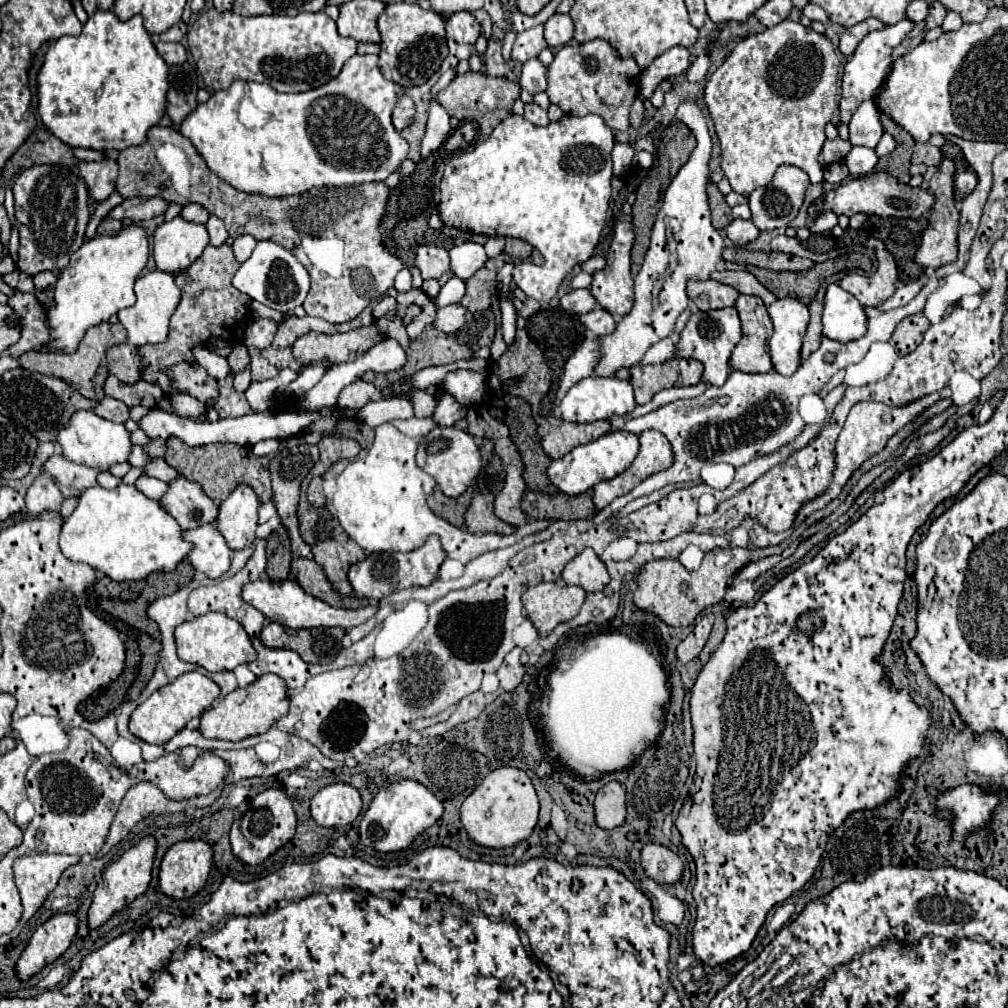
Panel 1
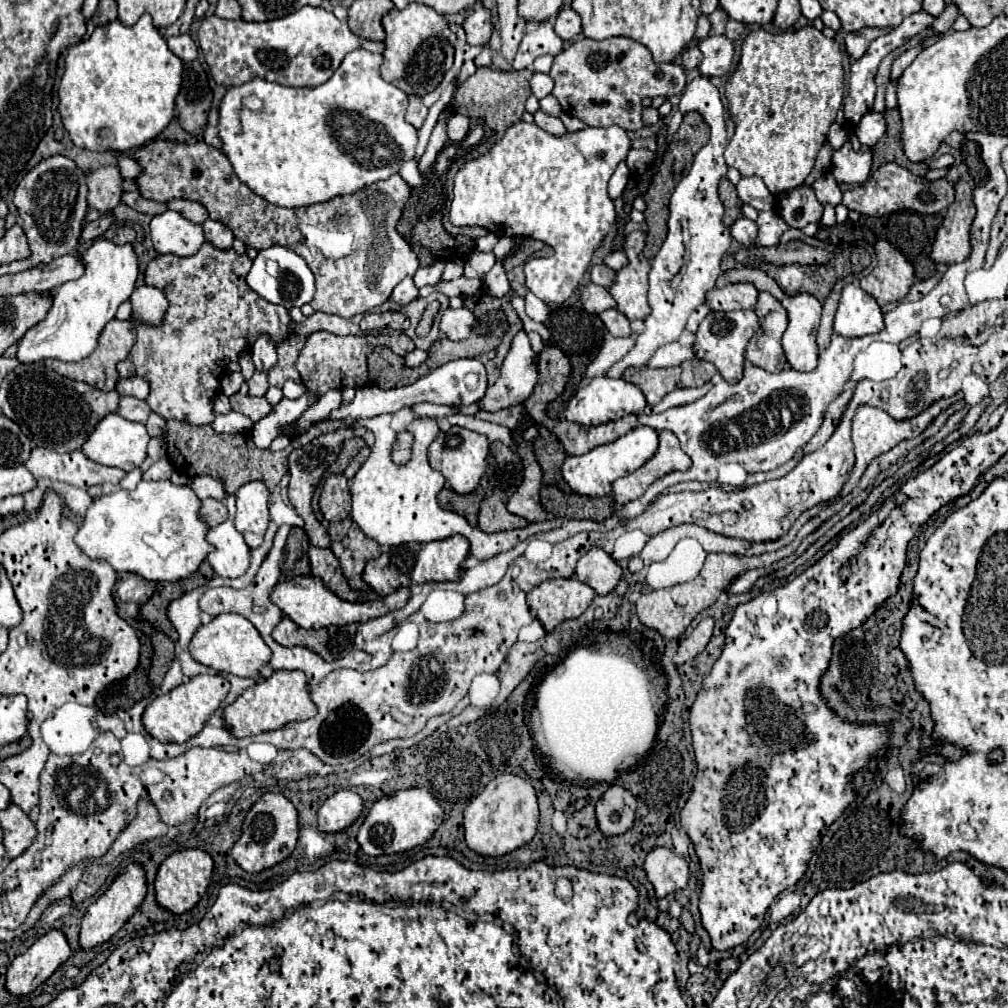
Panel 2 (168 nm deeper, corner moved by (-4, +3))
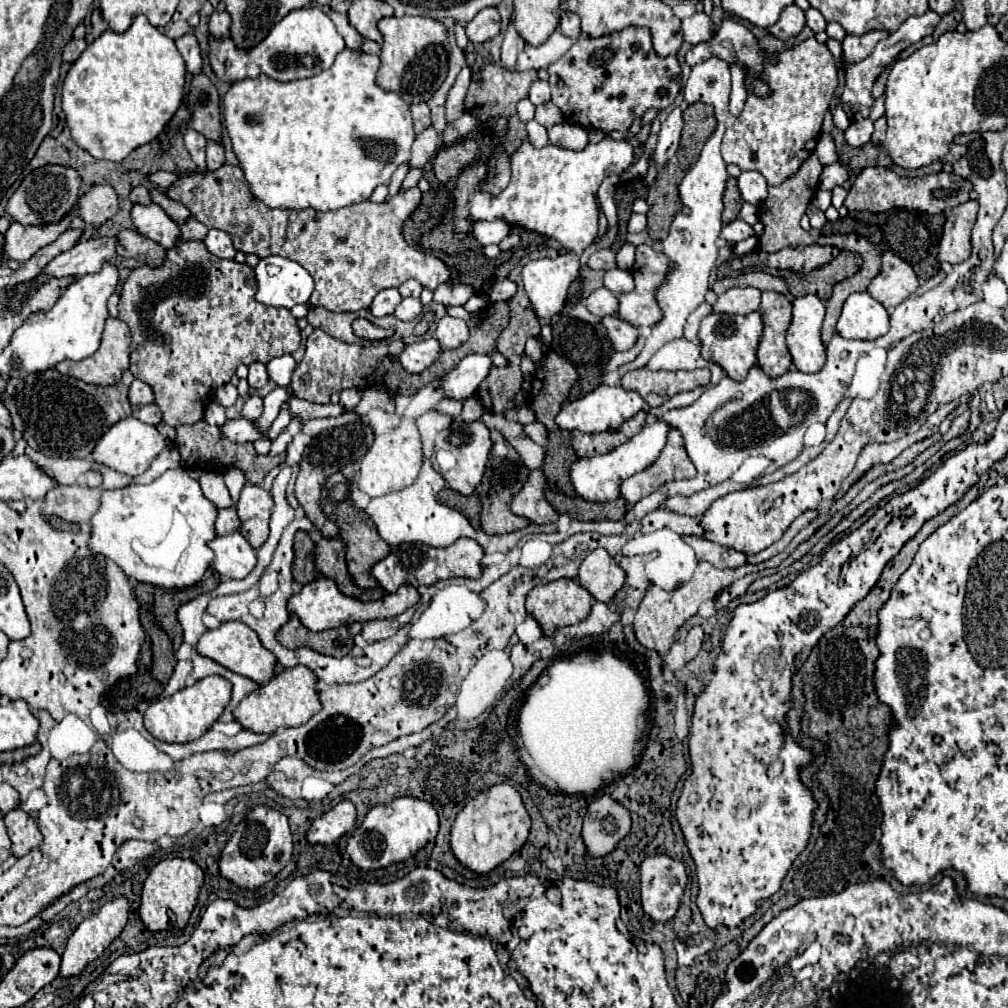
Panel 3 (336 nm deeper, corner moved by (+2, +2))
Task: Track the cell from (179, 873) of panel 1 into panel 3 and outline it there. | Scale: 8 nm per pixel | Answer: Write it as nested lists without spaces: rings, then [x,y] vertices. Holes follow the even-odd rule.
[[[165,859],[165,861],[157,863],[151,869],[149,877],[145,879],[143,891],[141,891],[139,917],[141,917],[143,925],[149,931],[165,931],[165,929],[169,929],[167,911],[171,911],[177,915],[177,927],[183,929],[191,917],[193,907],[197,905],[201,885],[203,885],[203,871],[195,861],[191,861],[191,859]]]

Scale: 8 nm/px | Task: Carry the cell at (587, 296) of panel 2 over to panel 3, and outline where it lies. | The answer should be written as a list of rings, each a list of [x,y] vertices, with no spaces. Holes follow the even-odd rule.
[[[601,287],[597,291],[593,291],[587,299],[585,299],[585,307],[599,317],[607,317],[607,315],[615,315],[619,309],[619,301],[617,295],[611,293],[609,289]]]

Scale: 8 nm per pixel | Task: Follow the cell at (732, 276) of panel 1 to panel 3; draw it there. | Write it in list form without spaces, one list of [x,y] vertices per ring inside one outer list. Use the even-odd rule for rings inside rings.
[[[749,271],[749,273],[739,275],[739,277],[719,279],[713,285],[713,291],[717,295],[721,295],[721,293],[725,293],[731,287],[757,287],[759,291],[779,291],[779,293],[787,293],[787,283],[781,277],[773,277],[773,275],[767,275],[763,271]]]

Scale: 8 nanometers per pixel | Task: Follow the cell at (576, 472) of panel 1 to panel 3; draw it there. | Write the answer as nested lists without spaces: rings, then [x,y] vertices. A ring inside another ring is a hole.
[[[659,419],[651,425],[645,425],[645,429],[641,433],[637,433],[635,437],[631,437],[627,443],[619,445],[617,449],[609,451],[607,455],[595,455],[591,459],[579,459],[571,467],[571,481],[573,481],[575,491],[587,501],[603,501],[603,503],[605,501],[615,501],[619,497],[621,483],[627,477],[647,469],[651,463],[657,461],[657,457],[661,455],[665,443],[667,443],[669,429],[671,429],[671,425]]]

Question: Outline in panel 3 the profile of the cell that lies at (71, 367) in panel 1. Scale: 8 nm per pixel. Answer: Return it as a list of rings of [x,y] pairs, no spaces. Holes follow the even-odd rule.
[[[109,317],[105,321],[105,331],[101,347],[95,355],[83,361],[61,361],[57,365],[59,373],[81,379],[93,385],[115,385],[123,371],[129,369],[131,351],[131,331],[121,319]]]

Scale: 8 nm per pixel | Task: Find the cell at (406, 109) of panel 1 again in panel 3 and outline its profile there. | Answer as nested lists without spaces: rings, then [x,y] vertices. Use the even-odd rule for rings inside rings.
[[[427,103],[411,105],[411,113],[413,113],[413,123],[415,123],[415,133],[421,133],[431,125],[431,111]]]

